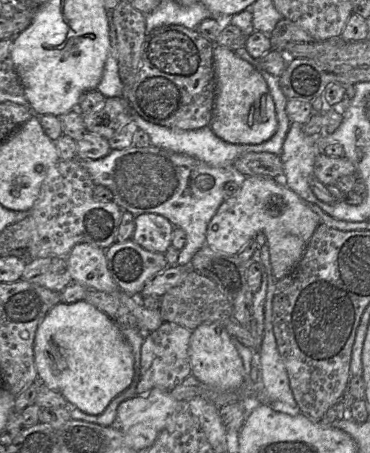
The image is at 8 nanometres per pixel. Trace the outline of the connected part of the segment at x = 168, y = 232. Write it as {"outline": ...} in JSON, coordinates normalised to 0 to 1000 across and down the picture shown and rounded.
{"outline":[[[378,472],[365,479],[357,530],[397,554],[446,558],[462,543],[470,499],[435,475]]]}

